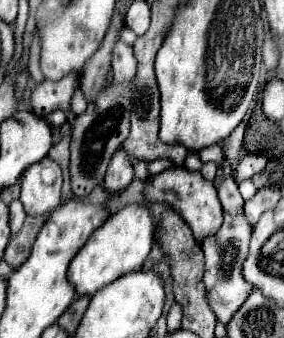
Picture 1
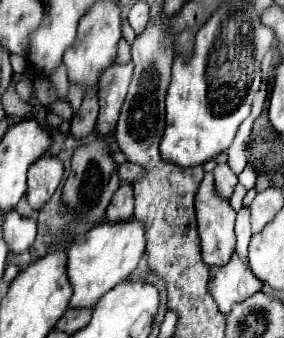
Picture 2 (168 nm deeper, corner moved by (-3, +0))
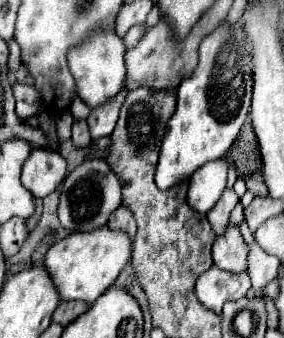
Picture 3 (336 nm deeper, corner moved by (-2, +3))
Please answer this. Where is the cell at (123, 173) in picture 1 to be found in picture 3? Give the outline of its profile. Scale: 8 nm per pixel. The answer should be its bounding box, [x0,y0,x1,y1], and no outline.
[107,208,137,240]

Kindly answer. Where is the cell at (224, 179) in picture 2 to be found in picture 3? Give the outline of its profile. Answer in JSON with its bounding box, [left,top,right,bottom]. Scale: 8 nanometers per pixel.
[207,188,239,234]

